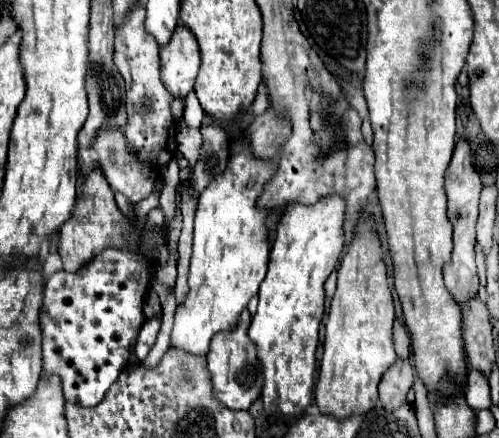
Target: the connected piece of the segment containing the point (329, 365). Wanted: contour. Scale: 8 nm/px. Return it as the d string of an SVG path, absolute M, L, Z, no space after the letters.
M360 223L338 269L338 289L328 311L324 357L316 385L316 405L320 413L348 419L364 415L368 409L378 405L378 383L398 359L392 341L392 327L394 305L386 267L382 263L382 247L372 225Z

